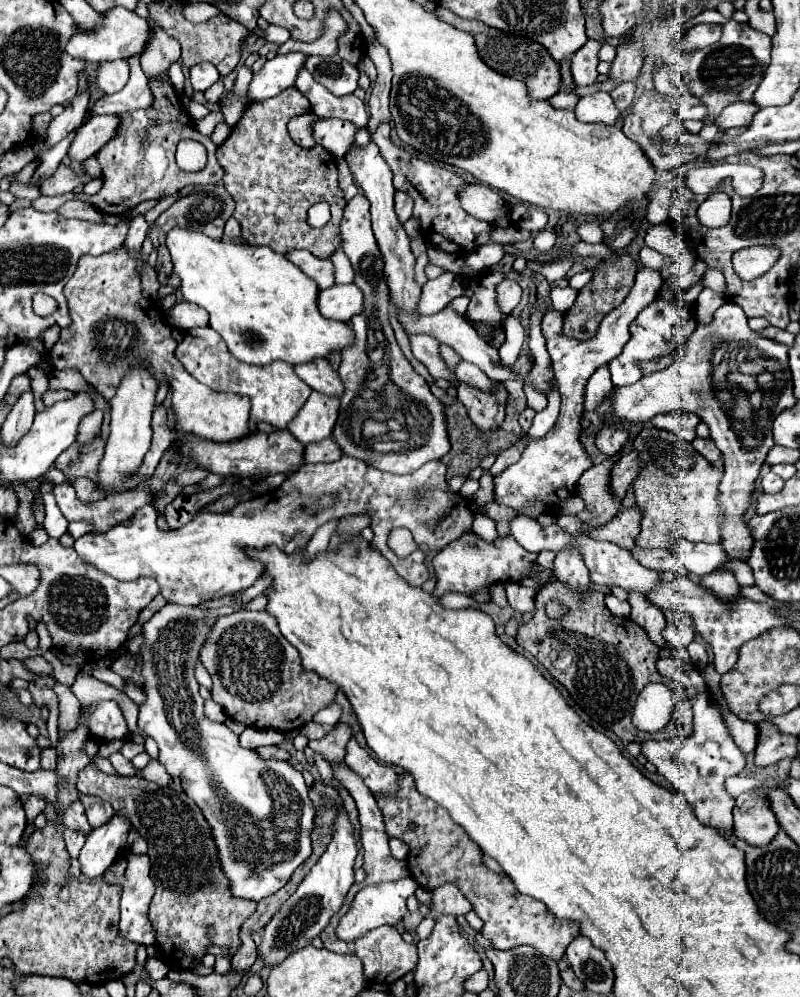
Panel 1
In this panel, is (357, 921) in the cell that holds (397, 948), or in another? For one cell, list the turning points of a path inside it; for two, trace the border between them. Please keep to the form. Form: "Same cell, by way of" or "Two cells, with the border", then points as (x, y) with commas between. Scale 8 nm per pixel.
Two cells, with the border (351, 941), (354, 941), (355, 939), (362, 937), (365, 933), (370, 932), (370, 930), (375, 930), (380, 926), (395, 926)

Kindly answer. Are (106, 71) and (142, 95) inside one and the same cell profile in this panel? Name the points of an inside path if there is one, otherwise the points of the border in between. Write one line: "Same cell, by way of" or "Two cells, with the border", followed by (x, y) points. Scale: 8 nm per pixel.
Two cells, with the border (105, 95), (115, 94), (116, 92), (119, 92), (128, 83), (130, 77), (130, 65), (128, 64), (127, 59)

